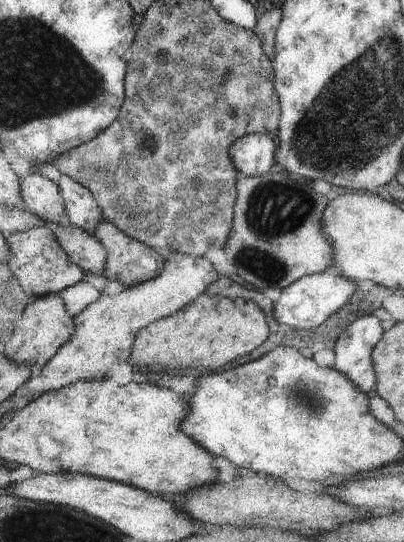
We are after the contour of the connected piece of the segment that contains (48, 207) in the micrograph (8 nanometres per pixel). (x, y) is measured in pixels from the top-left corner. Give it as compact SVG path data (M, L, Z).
M38 173L29 174L26 177L19 177L18 181L24 209L33 216L38 216L41 220L44 220L48 226L58 226L58 218L62 213L65 213L64 200L60 195L58 186Z

